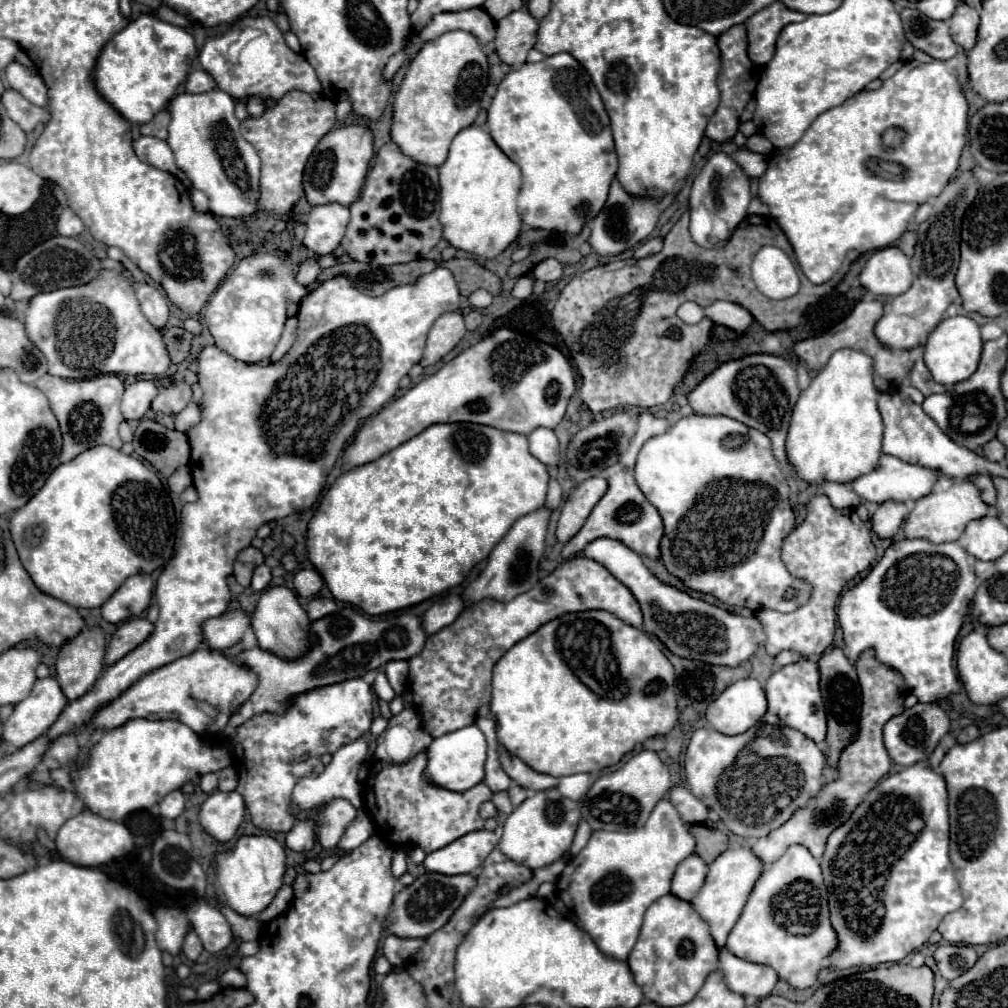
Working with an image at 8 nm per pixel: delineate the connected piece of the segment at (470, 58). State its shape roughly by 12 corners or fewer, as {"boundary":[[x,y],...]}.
{"boundary":[[477,37],[427,41],[395,95],[391,139],[439,167],[489,83]]}

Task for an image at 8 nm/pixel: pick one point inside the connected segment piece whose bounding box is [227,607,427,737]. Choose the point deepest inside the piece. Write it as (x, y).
(349, 644)

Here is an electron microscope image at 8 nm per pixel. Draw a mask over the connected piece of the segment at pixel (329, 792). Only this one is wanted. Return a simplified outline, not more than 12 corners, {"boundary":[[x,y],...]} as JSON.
{"boundary":[[369,733],[343,745],[321,775],[295,785],[293,811],[333,797],[363,803],[357,781]]}

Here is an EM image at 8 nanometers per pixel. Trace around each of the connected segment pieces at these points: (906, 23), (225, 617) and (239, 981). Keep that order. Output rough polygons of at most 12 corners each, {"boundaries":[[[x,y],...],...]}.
{"boundaries":[[[903,9],[905,37],[941,61],[957,53],[945,21]],[[241,609],[203,625],[203,645],[233,647],[251,617]],[[239,969],[221,975],[221,987],[245,987],[245,975]]]}

